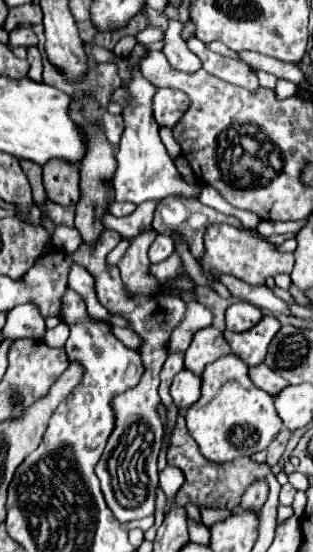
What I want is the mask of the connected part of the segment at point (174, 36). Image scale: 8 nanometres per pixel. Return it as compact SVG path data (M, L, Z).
M170 21L170 27L164 35L164 47L162 53L166 55L168 63L179 71L194 73L201 69L202 63L197 55L194 55L186 43L180 37L182 23L180 21Z

